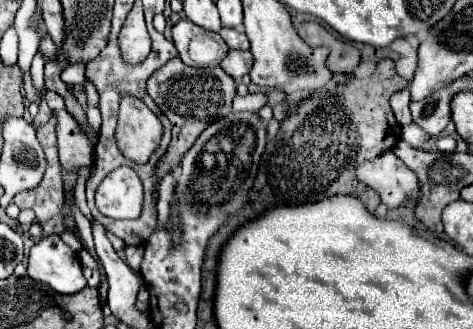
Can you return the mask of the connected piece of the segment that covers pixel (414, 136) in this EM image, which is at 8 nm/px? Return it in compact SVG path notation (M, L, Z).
M409 124L409 126L403 126L403 140L415 148L419 148L425 140L429 140L429 136L417 126L417 124Z

